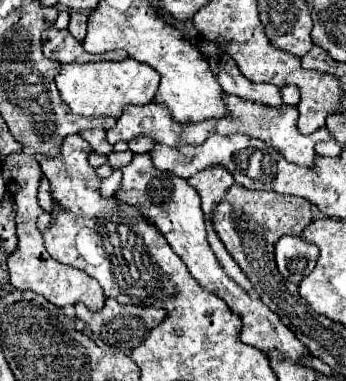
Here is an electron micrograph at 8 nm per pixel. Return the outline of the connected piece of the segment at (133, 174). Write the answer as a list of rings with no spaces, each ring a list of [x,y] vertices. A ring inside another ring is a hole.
[[[147,153],[135,155],[133,161],[129,165],[125,165],[121,171],[123,171],[123,183],[121,183],[121,191],[115,197],[121,203],[127,203],[127,205],[139,209],[143,213],[143,217],[159,229],[159,233],[167,239],[171,249],[183,259],[183,263],[187,265],[191,275],[197,279],[197,283],[203,289],[211,291],[213,295],[221,297],[233,313],[237,311],[237,315],[243,321],[239,339],[245,345],[251,345],[263,353],[279,351],[281,357],[285,357],[287,361],[291,361],[295,365],[299,365],[303,361],[303,357],[311,357],[309,349],[295,337],[295,333],[289,327],[285,327],[281,323],[277,313],[273,313],[261,299],[257,299],[251,293],[247,293],[245,289],[241,289],[225,273],[223,265],[219,263],[211,245],[207,243],[199,195],[191,189],[191,185],[187,185],[185,179],[175,177],[173,173],[159,173],[157,169],[153,169],[151,157],[147,157]]]

